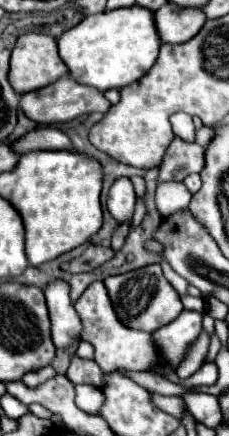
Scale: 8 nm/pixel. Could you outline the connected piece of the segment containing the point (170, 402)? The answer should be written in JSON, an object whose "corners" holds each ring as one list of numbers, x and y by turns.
{"corners":[[153,394,153,404,159,406,161,410,169,412,171,416,183,420,185,412,187,412,187,406,183,402,183,398,171,398,171,396,161,396,161,394]]}

